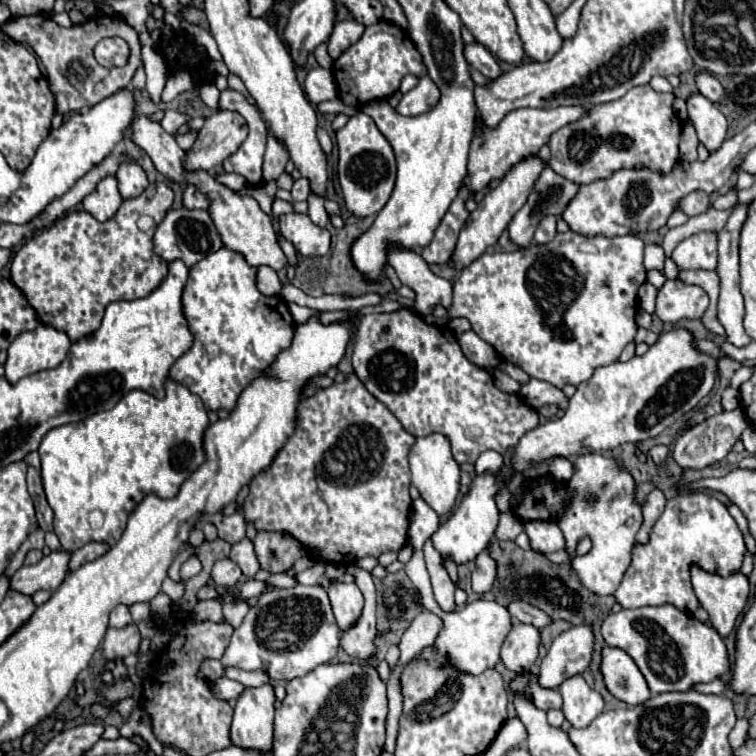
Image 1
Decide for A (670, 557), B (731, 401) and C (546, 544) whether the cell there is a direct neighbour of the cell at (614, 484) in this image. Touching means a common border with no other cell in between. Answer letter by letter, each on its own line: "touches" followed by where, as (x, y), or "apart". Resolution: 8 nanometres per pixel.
A: touches (625, 571)
B: apart
C: touches (561, 532)

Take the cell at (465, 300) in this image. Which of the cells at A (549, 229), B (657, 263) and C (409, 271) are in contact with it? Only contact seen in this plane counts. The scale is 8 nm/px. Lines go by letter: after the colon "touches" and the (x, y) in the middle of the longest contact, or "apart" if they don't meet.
A: touches (545, 243)
B: touches (643, 257)
C: touches (452, 297)

